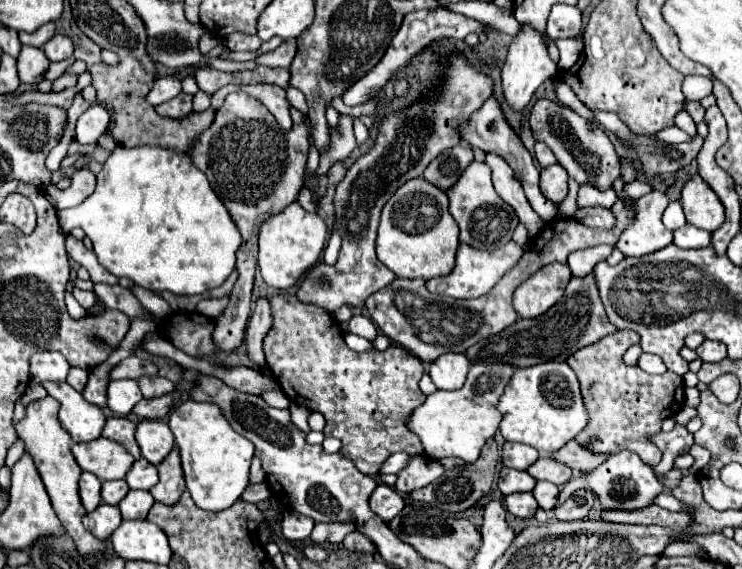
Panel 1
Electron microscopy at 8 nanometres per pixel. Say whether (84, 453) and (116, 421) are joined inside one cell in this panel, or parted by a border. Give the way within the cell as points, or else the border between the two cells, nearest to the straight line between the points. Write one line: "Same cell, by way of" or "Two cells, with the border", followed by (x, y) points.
Two cells, with the border (102, 435), (113, 442), (121, 444), (136, 461)

